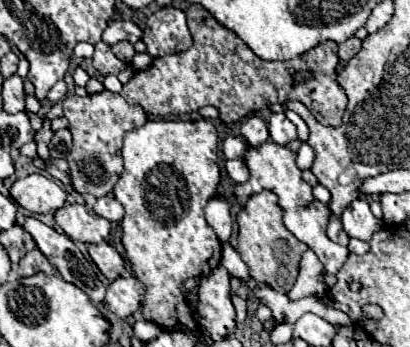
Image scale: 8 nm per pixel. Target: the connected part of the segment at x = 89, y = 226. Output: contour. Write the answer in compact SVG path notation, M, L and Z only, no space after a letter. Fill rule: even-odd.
M65 204L55 212L55 222L71 240L83 244L105 242L111 234L111 222L91 212L85 204Z

